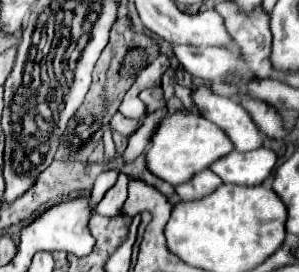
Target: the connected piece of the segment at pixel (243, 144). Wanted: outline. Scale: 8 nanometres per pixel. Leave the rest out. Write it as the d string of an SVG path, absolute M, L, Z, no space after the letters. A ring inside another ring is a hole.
M201 86L205 90L195 94L197 108L203 118L217 124L235 144L235 150L239 152L251 152L263 146L263 134L257 128L255 120L249 116L249 112L237 104L231 98L215 96L207 86Z

